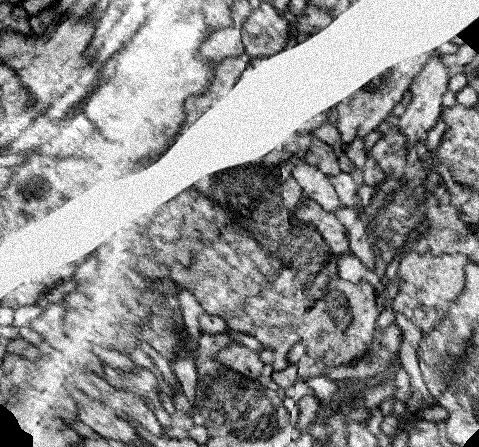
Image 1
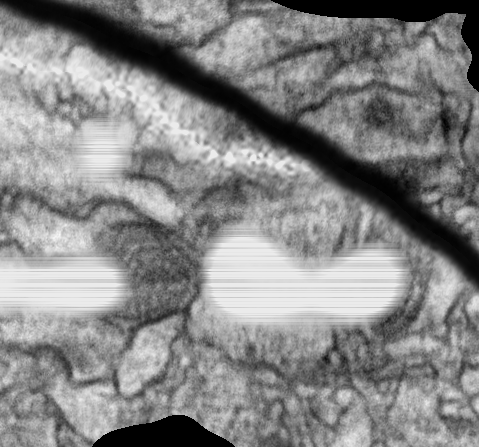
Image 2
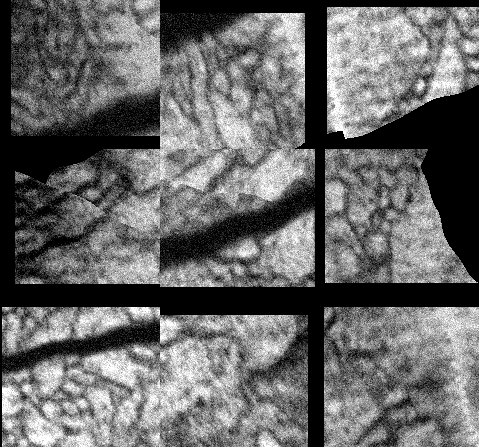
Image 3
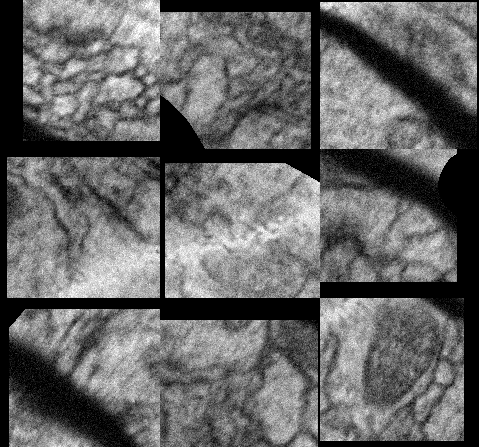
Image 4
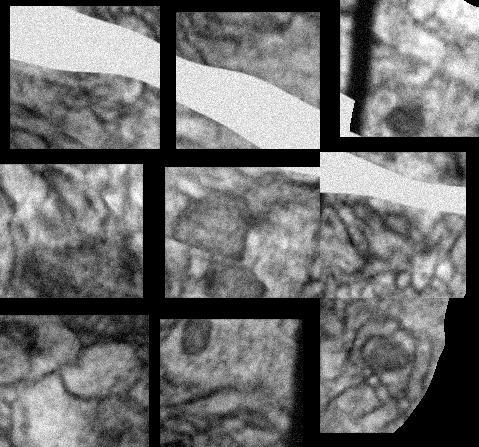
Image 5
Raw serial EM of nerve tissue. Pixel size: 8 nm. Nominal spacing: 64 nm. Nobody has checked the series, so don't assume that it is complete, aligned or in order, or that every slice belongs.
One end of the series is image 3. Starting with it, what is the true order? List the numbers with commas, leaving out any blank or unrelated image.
3, 2, 4, 5, 1

